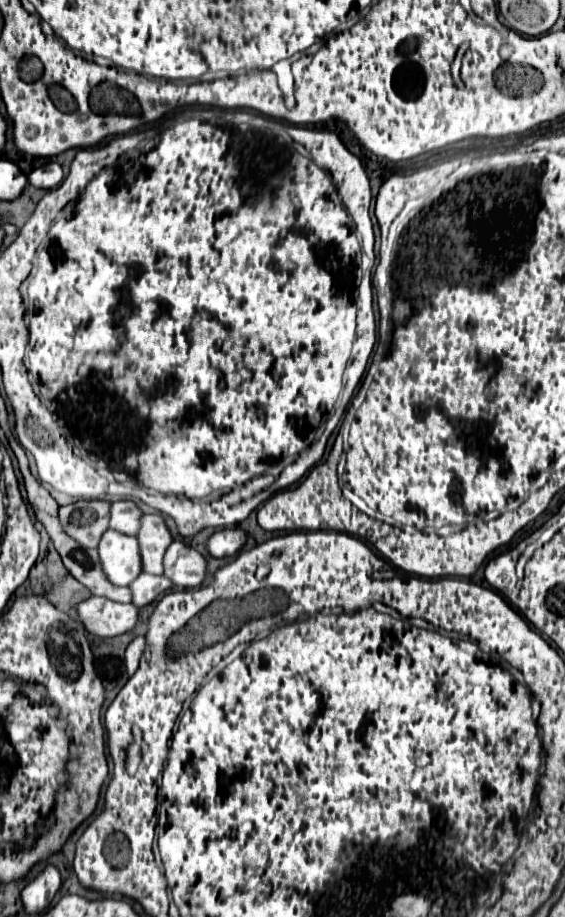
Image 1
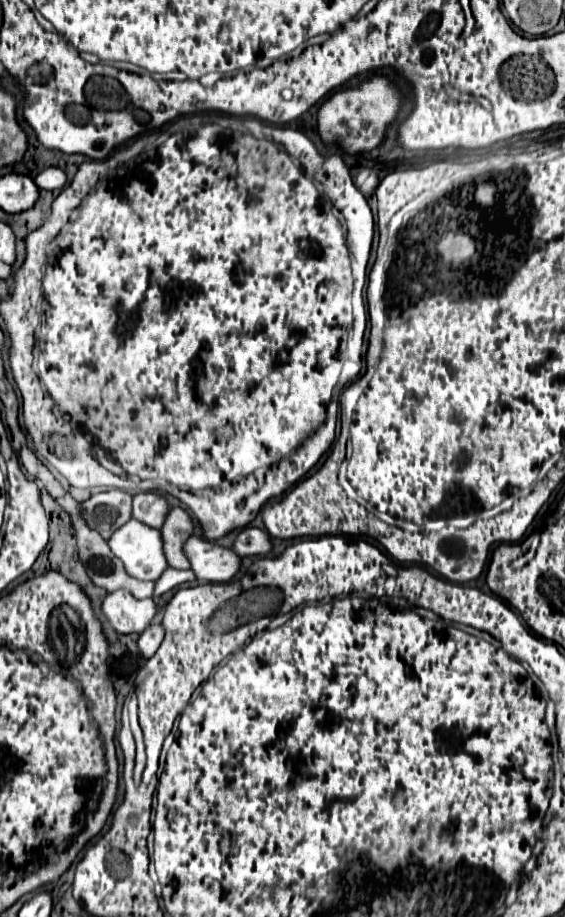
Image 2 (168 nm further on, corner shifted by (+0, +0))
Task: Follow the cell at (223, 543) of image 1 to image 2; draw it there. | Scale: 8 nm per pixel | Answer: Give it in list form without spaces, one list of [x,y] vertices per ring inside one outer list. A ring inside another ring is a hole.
[[[246,527],[234,539],[232,549],[240,557],[244,557],[244,555],[266,555],[270,551],[270,535],[262,529]]]

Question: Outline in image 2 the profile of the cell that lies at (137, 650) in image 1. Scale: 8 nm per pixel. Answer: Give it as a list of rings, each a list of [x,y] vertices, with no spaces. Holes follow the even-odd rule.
[[[150,625],[144,633],[140,633],[138,637],[138,651],[144,659],[150,659],[154,655],[154,651],[160,647],[164,637],[164,629],[160,625]]]

